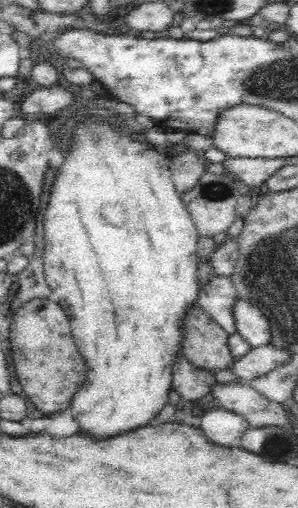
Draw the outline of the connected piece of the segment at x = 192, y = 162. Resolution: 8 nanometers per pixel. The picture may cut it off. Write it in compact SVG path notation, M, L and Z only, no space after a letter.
M186 149L186 152L168 161L171 179L180 195L192 190L198 184L206 168L206 159L202 153Z

